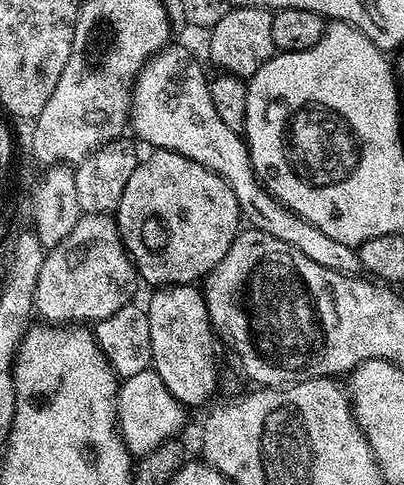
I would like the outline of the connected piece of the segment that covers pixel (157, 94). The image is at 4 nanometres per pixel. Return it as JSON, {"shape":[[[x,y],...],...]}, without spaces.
{"shape":[[[176,43],[170,44],[160,53],[150,57],[142,66],[141,72],[137,74],[131,94],[131,129],[134,129],[147,144],[153,145],[149,147],[154,150],[169,149],[172,153],[178,153],[207,167],[212,173],[218,173],[231,187],[231,191],[235,191],[235,199],[241,208],[242,218],[252,228],[267,231],[267,235],[275,235],[275,239],[297,248],[303,255],[307,255],[322,267],[352,275],[362,272],[354,246],[344,245],[339,243],[339,239],[331,239],[329,235],[323,235],[323,231],[319,231],[311,222],[304,221],[298,213],[289,212],[269,196],[264,185],[257,180],[257,175],[253,172],[249,149],[245,146],[242,134],[231,131],[231,127],[227,127],[227,123],[219,119],[219,111],[215,111],[215,103],[211,103],[207,73],[201,70],[200,63],[187,50],[180,49]]]}

